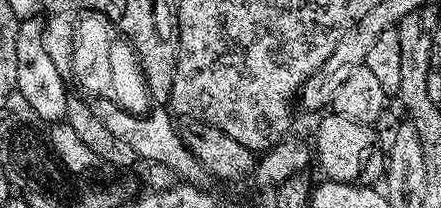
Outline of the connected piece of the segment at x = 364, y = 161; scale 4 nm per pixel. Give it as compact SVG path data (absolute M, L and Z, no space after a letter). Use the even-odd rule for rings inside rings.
M336 114L325 115L320 117L322 120L317 124L317 148L315 144L315 164L317 160L322 177L337 184L376 185L385 175L387 163L386 153L377 145L376 127L363 122L351 122L351 118Z

